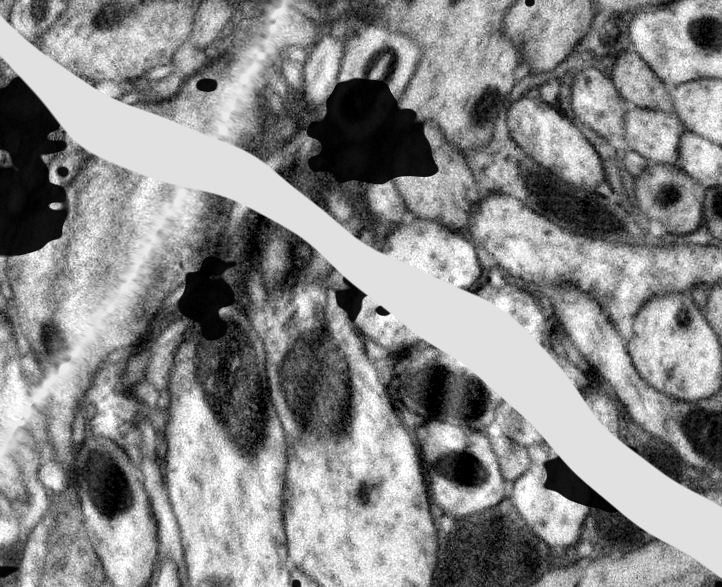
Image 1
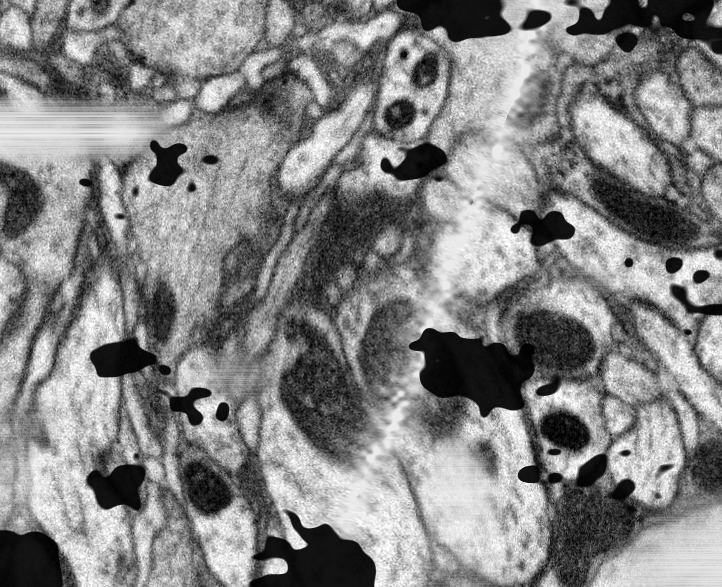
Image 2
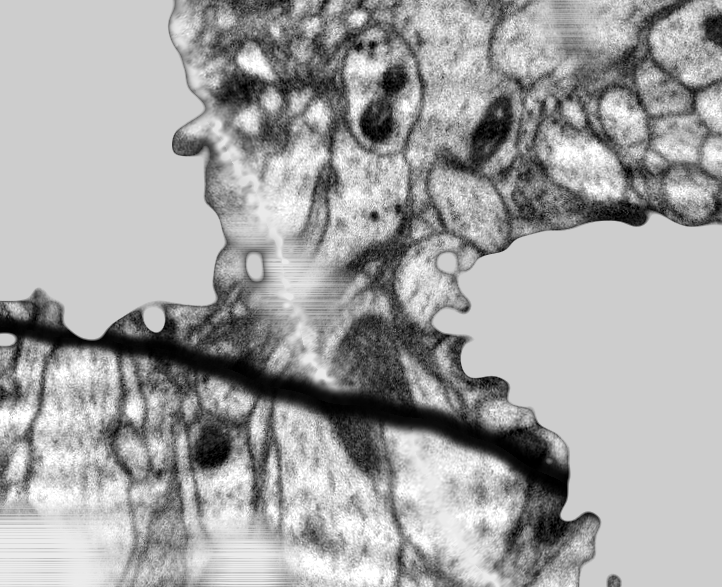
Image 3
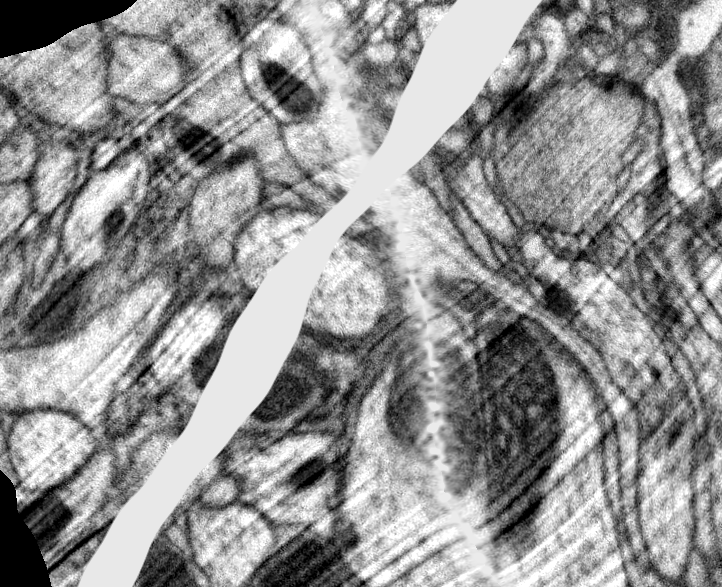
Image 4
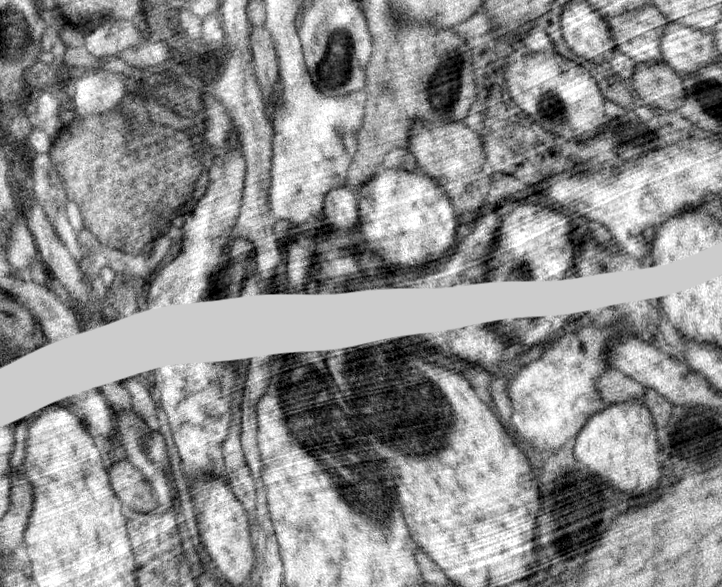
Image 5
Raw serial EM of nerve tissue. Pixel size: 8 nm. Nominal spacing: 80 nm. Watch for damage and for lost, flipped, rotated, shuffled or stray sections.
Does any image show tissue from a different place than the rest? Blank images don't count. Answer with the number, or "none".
none

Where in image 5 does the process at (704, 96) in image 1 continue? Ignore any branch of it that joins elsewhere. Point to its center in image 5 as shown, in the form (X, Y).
(697, 1)

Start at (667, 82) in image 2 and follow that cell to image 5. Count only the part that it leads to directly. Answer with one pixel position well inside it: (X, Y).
(584, 29)

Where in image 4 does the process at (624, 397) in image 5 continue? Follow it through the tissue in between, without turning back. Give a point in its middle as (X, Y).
(222, 491)

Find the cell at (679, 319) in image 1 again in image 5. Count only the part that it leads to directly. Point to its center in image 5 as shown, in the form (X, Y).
(703, 292)

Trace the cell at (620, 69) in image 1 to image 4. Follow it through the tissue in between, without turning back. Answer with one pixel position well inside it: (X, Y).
(16, 159)

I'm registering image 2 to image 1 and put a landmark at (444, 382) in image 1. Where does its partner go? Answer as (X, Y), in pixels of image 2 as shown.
(541, 324)

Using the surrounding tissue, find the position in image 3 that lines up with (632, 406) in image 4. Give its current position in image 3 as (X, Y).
(252, 417)

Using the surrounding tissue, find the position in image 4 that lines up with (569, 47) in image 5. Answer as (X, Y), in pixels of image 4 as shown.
(70, 186)

